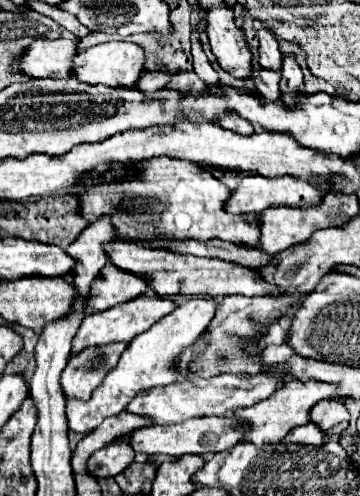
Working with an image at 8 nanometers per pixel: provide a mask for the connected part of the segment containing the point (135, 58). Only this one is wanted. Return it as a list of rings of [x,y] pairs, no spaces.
[[[113,40],[113,42],[93,46],[93,48],[79,52],[73,62],[73,78],[89,86],[97,86],[97,84],[105,84],[109,88],[133,86],[143,72],[143,62],[145,62],[145,52],[141,46],[131,44],[131,42]]]

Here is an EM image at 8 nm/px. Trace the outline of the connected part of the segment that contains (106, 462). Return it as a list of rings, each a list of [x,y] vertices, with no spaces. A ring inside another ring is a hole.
[[[111,442],[91,454],[87,462],[87,472],[93,478],[109,478],[121,474],[133,462],[133,448],[127,442]]]

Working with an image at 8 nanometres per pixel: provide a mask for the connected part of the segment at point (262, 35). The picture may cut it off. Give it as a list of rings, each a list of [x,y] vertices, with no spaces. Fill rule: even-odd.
[[[259,28],[257,30],[257,36],[259,36],[259,64],[261,68],[265,70],[275,70],[275,72],[281,72],[281,52],[277,48],[277,40],[275,40],[275,34],[265,30],[265,28]]]

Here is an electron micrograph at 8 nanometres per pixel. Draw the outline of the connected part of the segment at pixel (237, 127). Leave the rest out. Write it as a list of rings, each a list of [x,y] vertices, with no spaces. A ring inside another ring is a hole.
[[[229,112],[227,116],[219,118],[219,126],[227,128],[227,130],[233,130],[233,132],[239,132],[239,134],[251,134],[251,130],[255,130],[251,126],[251,122],[247,122],[245,118],[237,116],[235,112]]]

